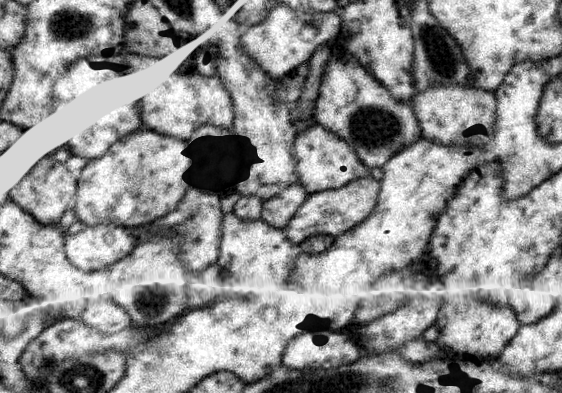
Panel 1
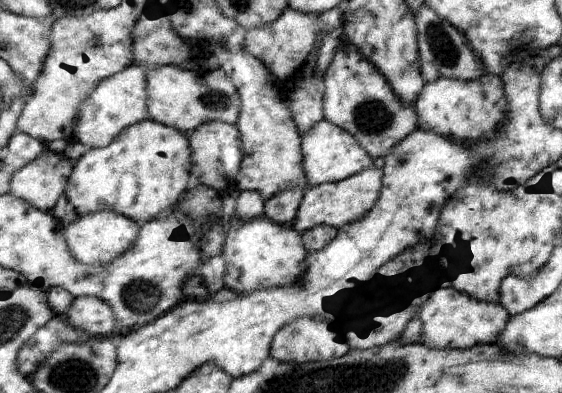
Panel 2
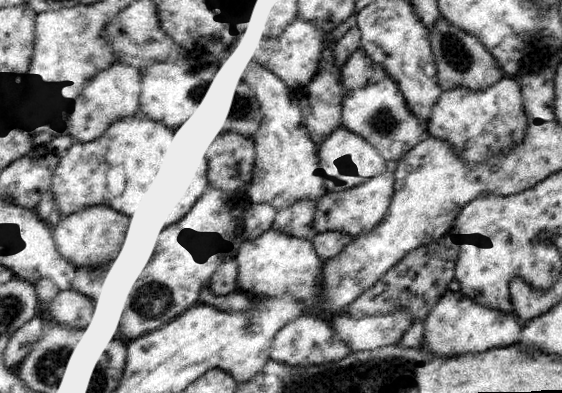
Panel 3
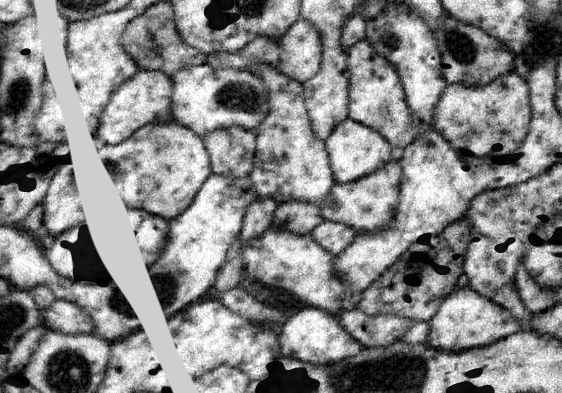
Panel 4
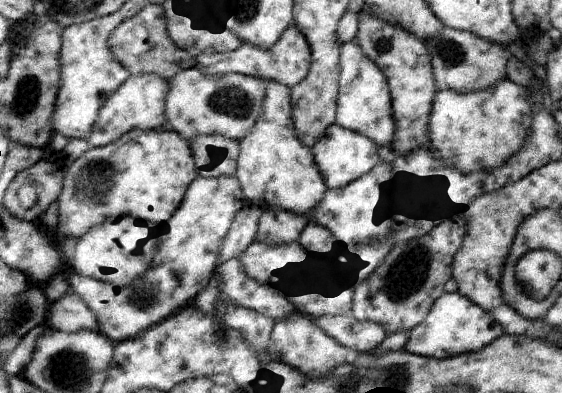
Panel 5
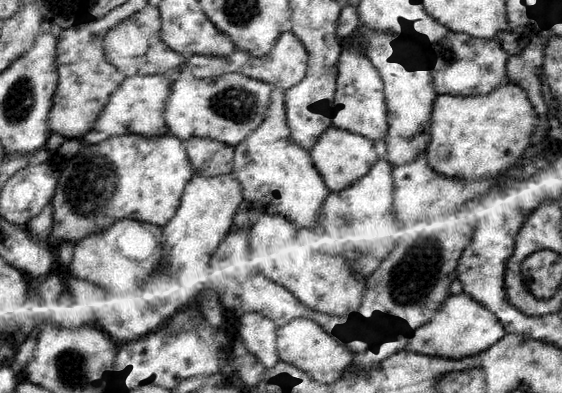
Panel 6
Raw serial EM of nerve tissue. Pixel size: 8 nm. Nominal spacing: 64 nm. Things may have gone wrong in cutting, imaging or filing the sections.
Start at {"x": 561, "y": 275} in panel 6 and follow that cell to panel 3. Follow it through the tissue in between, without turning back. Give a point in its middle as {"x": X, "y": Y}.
{"x": 502, "y": 238}

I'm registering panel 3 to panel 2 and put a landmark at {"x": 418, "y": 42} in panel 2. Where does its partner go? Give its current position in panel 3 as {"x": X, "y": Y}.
{"x": 429, "y": 47}

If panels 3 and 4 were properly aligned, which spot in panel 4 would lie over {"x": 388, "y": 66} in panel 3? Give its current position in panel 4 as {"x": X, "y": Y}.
{"x": 390, "y": 58}

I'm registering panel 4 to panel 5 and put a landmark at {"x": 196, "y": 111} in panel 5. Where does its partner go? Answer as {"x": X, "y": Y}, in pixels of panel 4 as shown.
{"x": 209, "y": 108}

